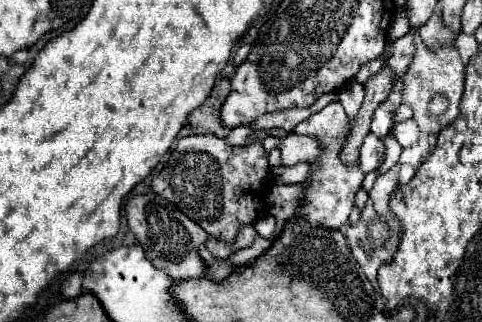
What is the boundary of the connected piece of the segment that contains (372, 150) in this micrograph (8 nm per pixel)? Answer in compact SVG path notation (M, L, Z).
M368 133L362 145L362 155L358 159L358 165L362 167L364 173L372 173L382 165L382 161L384 161L384 145L374 133Z

